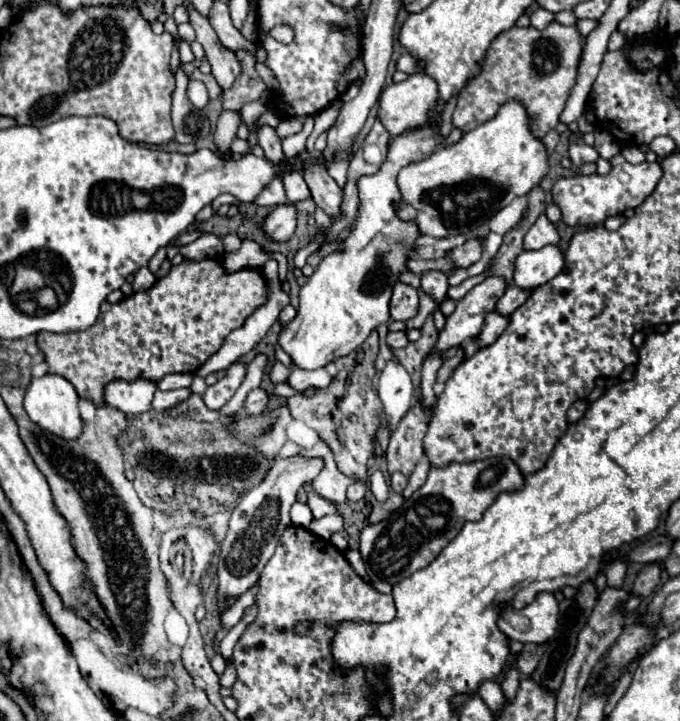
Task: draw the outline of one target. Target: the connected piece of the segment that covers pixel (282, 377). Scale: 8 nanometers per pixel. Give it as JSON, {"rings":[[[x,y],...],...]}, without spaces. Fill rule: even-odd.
{"rings":[[[274,361],[272,369],[270,369],[270,379],[274,383],[288,383],[288,377],[290,377],[290,369],[286,365],[282,365],[280,361]]]}

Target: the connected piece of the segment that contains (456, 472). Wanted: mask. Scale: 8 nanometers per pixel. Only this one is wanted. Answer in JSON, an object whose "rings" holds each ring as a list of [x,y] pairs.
{"rings":[[[494,457],[486,461],[476,461],[476,463],[452,463],[446,469],[436,469],[432,467],[428,473],[426,483],[414,491],[414,495],[404,501],[404,505],[394,511],[388,519],[368,525],[360,533],[360,555],[366,563],[366,573],[372,581],[386,581],[390,585],[398,583],[400,579],[406,579],[408,575],[416,573],[418,569],[424,569],[436,555],[460,533],[464,523],[468,521],[478,521],[484,513],[486,507],[494,503],[494,499],[504,493],[504,491],[518,491],[524,487],[524,475],[520,467],[508,459],[508,457]]]}

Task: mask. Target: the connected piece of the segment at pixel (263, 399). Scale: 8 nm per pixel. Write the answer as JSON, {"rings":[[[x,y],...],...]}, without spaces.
{"rings":[[[262,387],[250,391],[246,397],[246,405],[244,405],[246,413],[248,415],[260,415],[262,411],[266,411],[268,401],[270,401],[270,393],[266,393]]]}

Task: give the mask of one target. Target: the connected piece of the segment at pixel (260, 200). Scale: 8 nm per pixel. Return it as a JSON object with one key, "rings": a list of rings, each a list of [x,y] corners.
{"rings":[[[280,179],[272,181],[266,189],[262,189],[262,193],[254,199],[254,205],[262,205],[262,207],[276,207],[276,205],[284,205],[288,199],[284,195],[284,185]]]}

